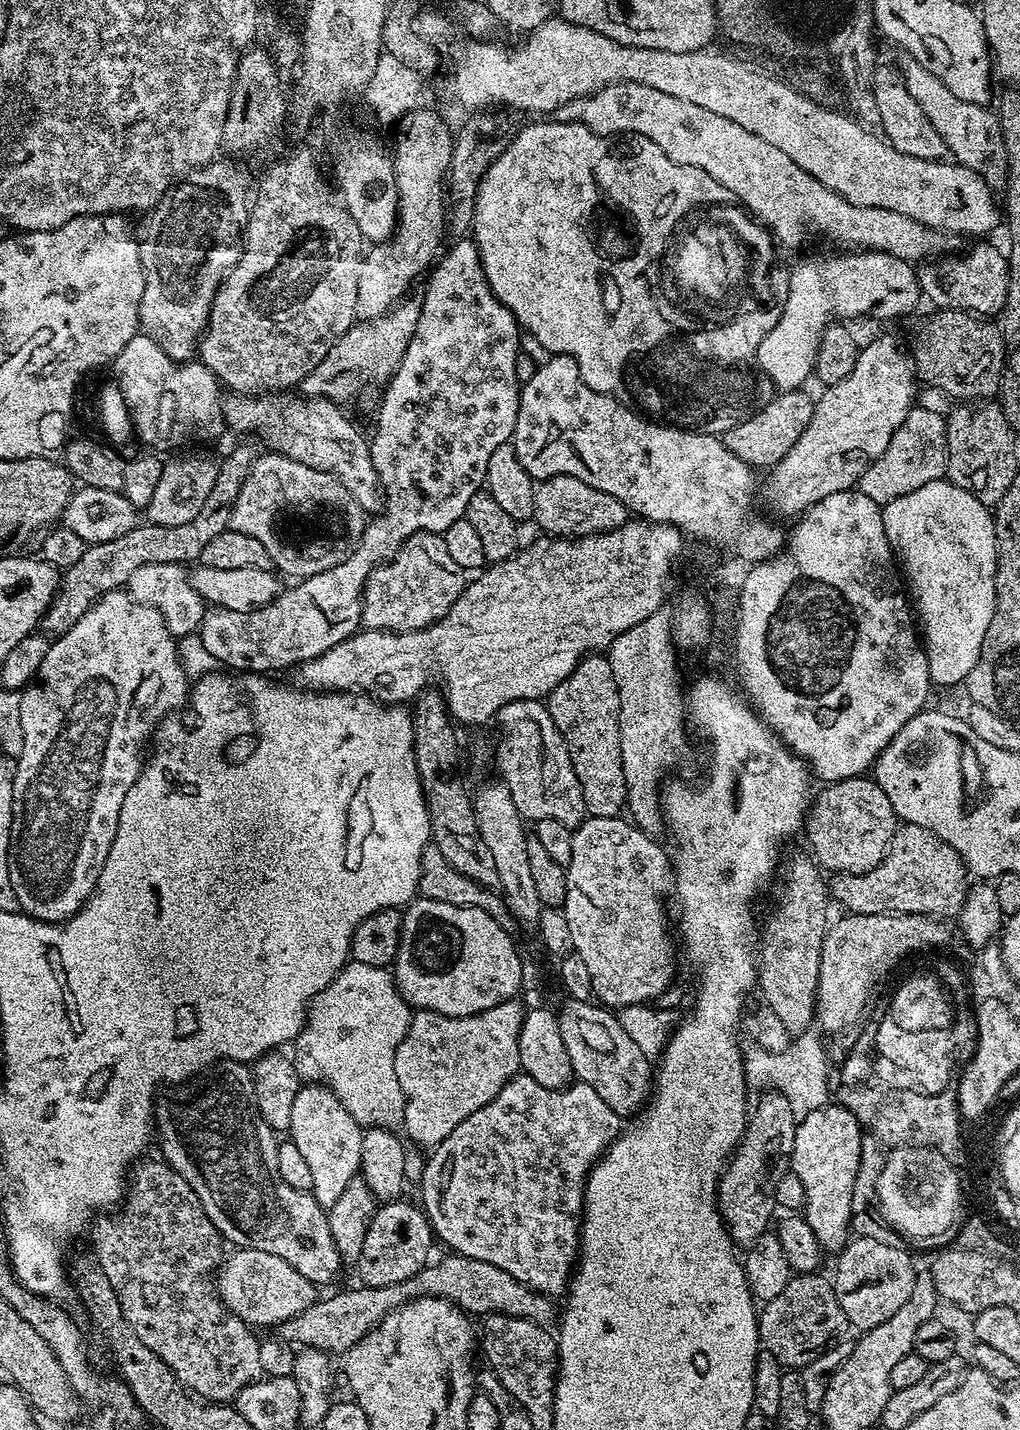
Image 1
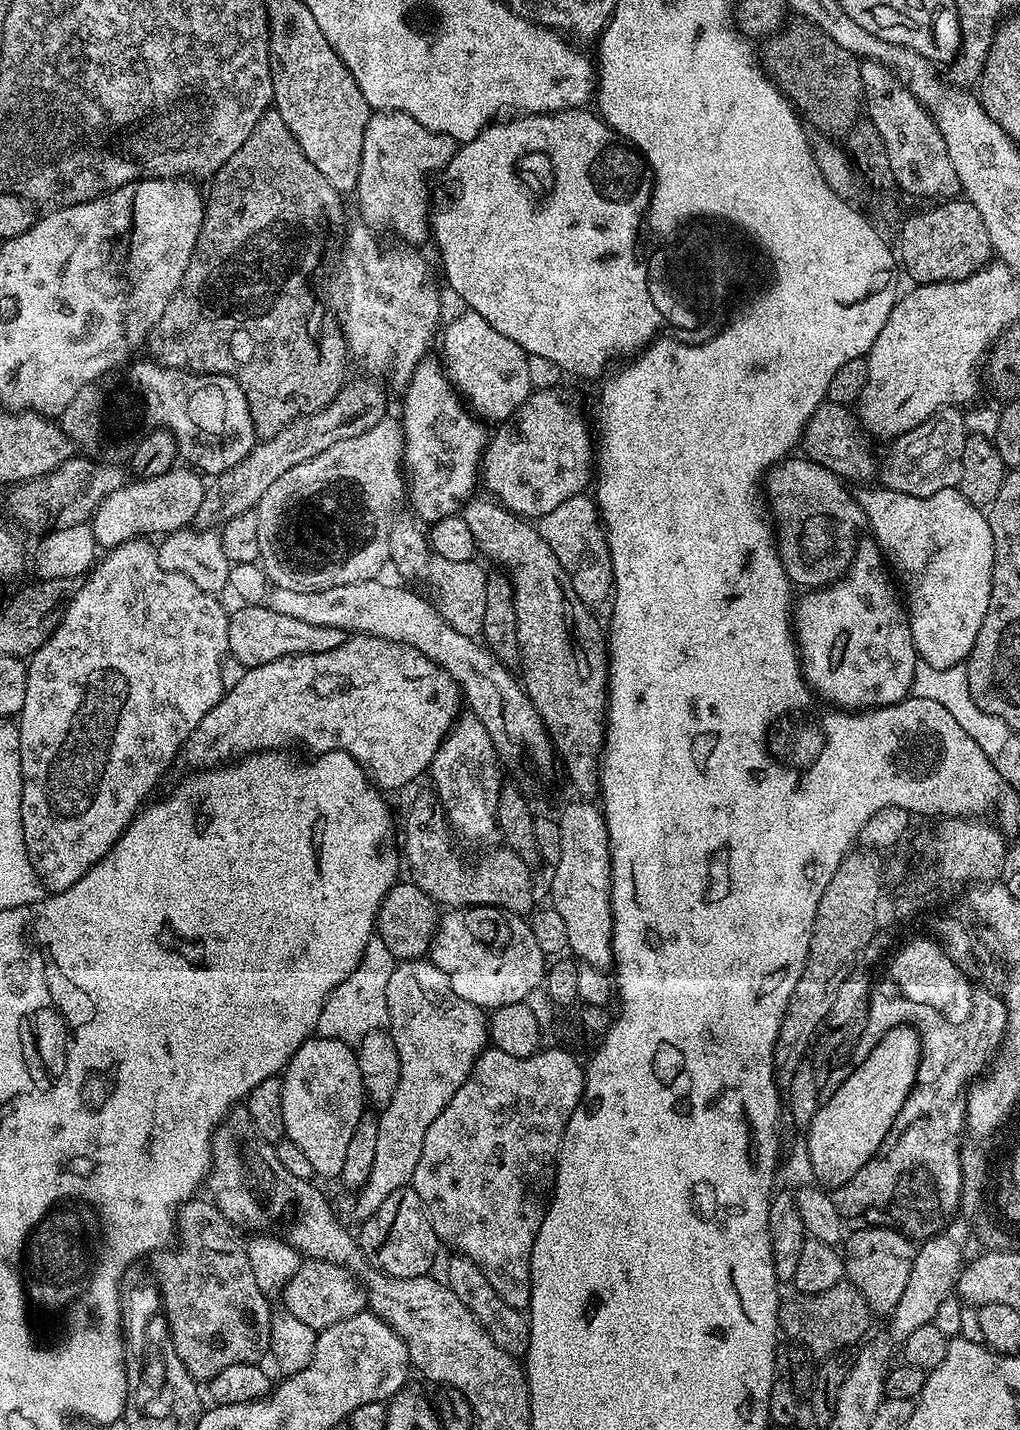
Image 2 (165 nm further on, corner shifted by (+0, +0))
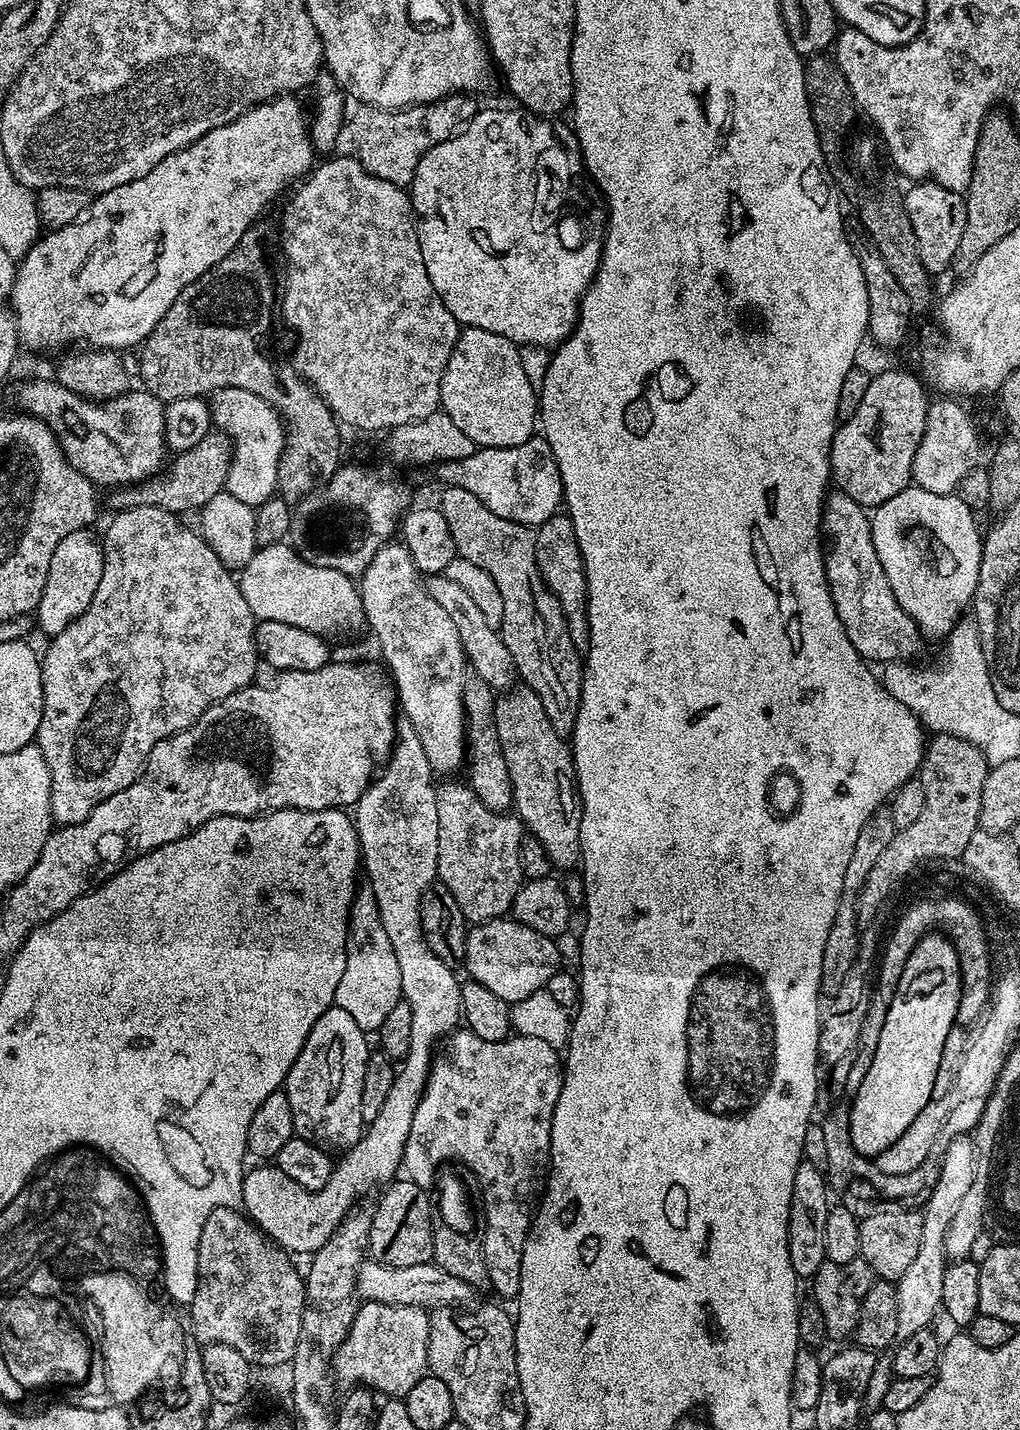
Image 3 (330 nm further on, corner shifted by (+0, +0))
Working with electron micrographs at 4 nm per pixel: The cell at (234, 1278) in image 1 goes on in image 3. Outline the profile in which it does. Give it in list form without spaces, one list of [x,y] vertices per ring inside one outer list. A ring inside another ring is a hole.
[[[368,1258],[358,1270],[356,1294],[364,1302],[382,1302],[392,1306],[420,1306],[425,1310],[431,1310],[471,1305],[474,1289],[462,1278],[446,1274],[446,1270],[433,1263],[422,1266],[386,1266],[382,1262]]]

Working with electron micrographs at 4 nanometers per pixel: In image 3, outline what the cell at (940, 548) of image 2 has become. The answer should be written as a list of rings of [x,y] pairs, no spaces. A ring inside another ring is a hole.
[[[915,486],[894,494],[890,502],[882,502],[871,513],[872,545],[878,554],[878,562],[882,562],[882,570],[886,570],[890,590],[898,606],[914,618],[925,637],[947,637],[960,616],[973,603],[980,577],[982,532],[976,529],[976,520],[972,516],[975,516],[973,509],[968,508],[959,495],[930,494],[930,490]]]

